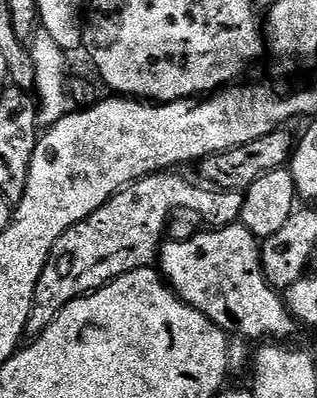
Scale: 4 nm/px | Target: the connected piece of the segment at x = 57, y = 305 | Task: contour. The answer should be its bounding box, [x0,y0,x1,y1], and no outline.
[25,171,243,339]

